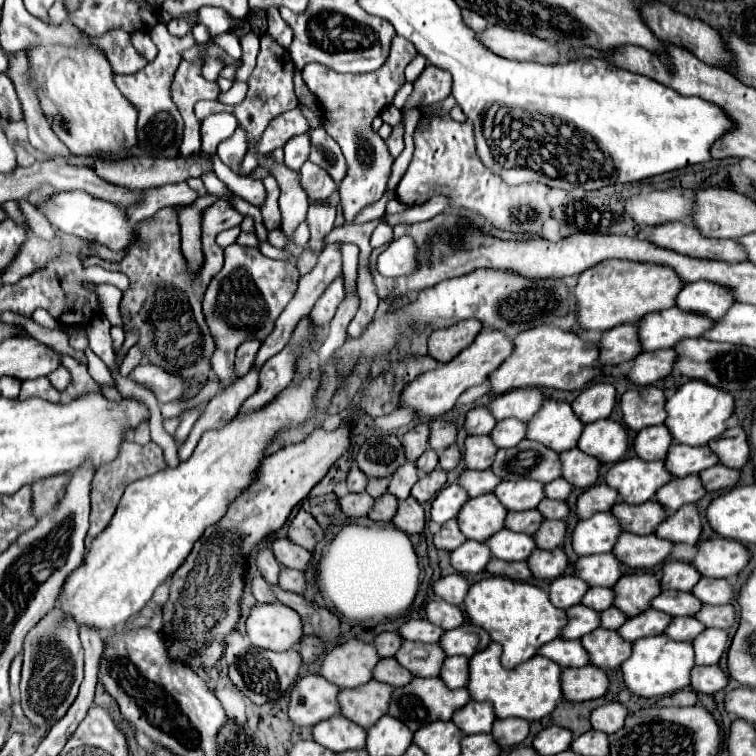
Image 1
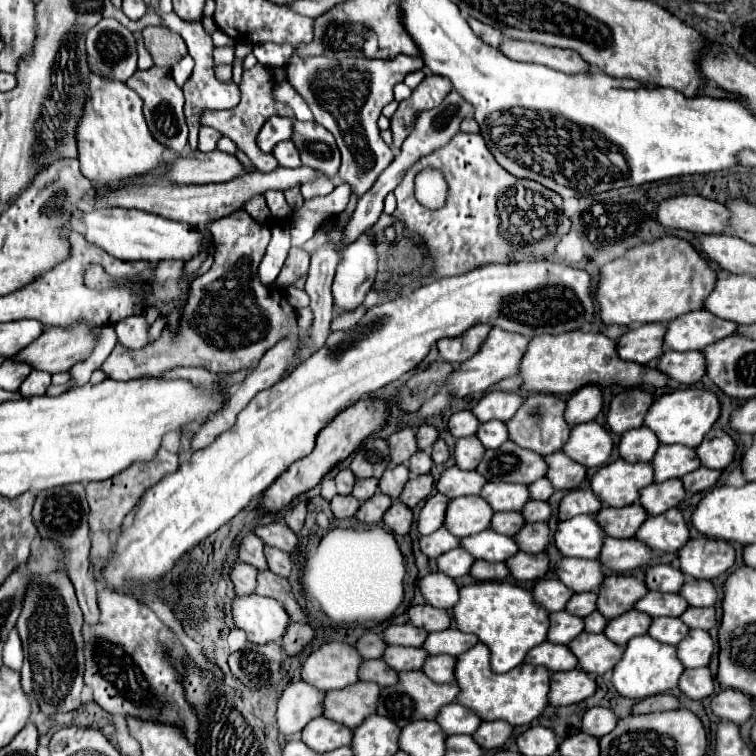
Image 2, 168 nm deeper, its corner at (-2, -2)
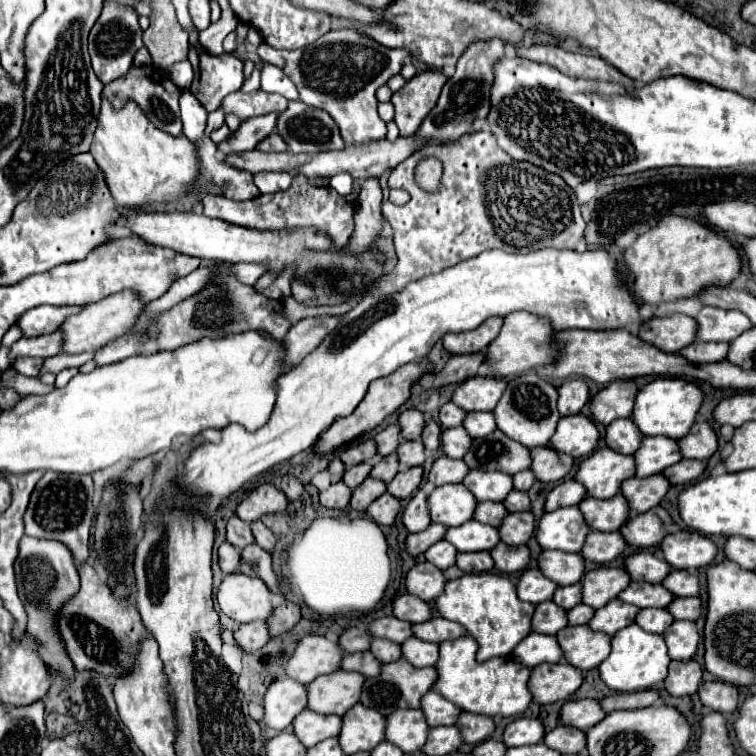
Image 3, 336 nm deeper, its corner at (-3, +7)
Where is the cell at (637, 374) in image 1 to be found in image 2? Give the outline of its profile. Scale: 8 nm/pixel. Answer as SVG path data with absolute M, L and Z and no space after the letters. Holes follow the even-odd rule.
M667 350L659 356L657 370L681 384L695 384L705 376L705 360L701 352L677 354L675 350Z

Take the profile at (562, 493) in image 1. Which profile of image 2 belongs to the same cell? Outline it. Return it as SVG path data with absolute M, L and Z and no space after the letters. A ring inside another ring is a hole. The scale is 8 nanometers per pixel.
M541 478L533 484L529 484L529 492L531 492L531 498L533 500L549 500L555 492L555 488L551 486L551 482L547 478Z

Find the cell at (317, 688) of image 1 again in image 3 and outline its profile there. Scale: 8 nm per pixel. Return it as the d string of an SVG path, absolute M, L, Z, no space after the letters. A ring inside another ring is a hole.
M290 677L276 679L264 693L264 715L262 723L270 729L284 731L290 727L292 717L296 717L306 707L306 687Z

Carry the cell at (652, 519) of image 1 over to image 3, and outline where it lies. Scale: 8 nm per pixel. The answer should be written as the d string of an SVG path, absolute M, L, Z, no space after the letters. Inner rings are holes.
M622 493L610 499L586 497L578 503L578 509L584 515L588 527L594 531L618 531L630 515L630 509Z

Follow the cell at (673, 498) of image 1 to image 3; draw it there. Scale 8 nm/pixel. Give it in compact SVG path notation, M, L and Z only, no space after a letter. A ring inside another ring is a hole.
M650 475L644 479L630 477L622 483L620 493L626 497L630 511L646 513L648 509L656 507L660 499L666 495L670 483L662 475Z

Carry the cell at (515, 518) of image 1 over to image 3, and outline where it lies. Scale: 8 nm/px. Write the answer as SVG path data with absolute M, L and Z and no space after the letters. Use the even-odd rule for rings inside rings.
M484 501L484 503L478 503L478 505L476 505L472 517L474 517L476 521L480 521L480 523L498 527L498 525L502 523L502 517L506 517L506 509L504 509L502 503Z

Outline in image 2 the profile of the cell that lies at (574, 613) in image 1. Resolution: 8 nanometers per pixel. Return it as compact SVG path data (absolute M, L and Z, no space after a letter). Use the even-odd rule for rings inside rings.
M565 610L549 614L549 620L551 620L551 626L549 626L547 640L553 644L569 644L585 630L583 618L577 618L575 614L569 614Z

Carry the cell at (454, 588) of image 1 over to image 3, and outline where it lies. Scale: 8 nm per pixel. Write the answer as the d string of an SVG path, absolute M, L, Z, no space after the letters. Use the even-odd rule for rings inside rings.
M428 561L416 563L406 573L406 589L408 589L408 593L420 597L426 603L434 601L434 597L438 597L442 593L444 583L446 583L446 577L442 575L442 571L438 567L434 567L434 565L430 565Z

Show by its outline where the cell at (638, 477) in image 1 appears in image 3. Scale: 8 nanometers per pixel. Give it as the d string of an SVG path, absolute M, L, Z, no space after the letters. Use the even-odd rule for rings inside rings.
M596 449L588 459L584 459L584 461L580 463L580 467L578 467L574 479L576 479L578 483L584 485L588 497L610 499L610 497L614 497L614 495L620 491L622 481L634 475L634 469L636 469L636 465L634 465L634 457L614 453L612 449Z

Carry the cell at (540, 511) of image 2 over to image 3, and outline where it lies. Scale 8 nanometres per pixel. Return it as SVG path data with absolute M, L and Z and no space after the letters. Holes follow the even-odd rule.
M510 491L506 495L506 499L502 501L502 505L506 507L508 513L516 513L516 511L526 511L530 509L530 497L524 491Z

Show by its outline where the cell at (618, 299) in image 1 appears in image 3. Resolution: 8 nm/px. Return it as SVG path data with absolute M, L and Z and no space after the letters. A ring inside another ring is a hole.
M678 215L664 217L656 227L640 235L636 243L624 251L624 263L632 275L636 299L648 305L696 297L696 293L708 285L734 281L742 267L738 249L724 235L696 219Z

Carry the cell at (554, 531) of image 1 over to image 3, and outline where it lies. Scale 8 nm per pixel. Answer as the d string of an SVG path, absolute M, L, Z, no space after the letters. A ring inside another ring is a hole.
M530 511L508 513L498 527L498 535L500 541L506 545L526 545L528 539L534 535L534 527L536 521Z

